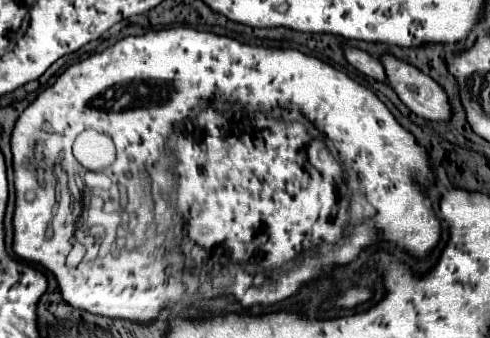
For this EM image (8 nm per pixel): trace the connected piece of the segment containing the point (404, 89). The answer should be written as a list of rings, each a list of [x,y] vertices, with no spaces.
[[[383,53],[379,61],[385,67],[387,83],[415,115],[433,121],[451,117],[451,105],[445,91],[429,75],[389,53]]]

